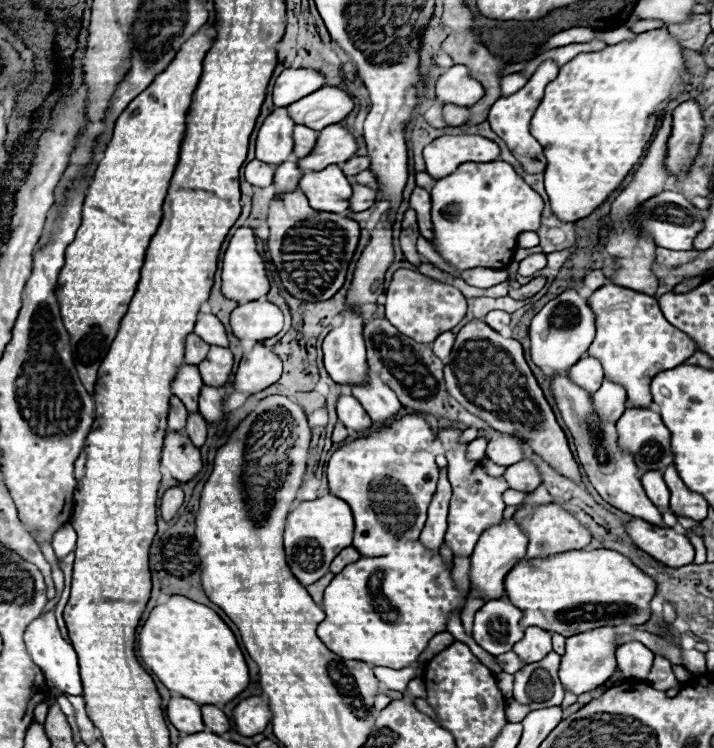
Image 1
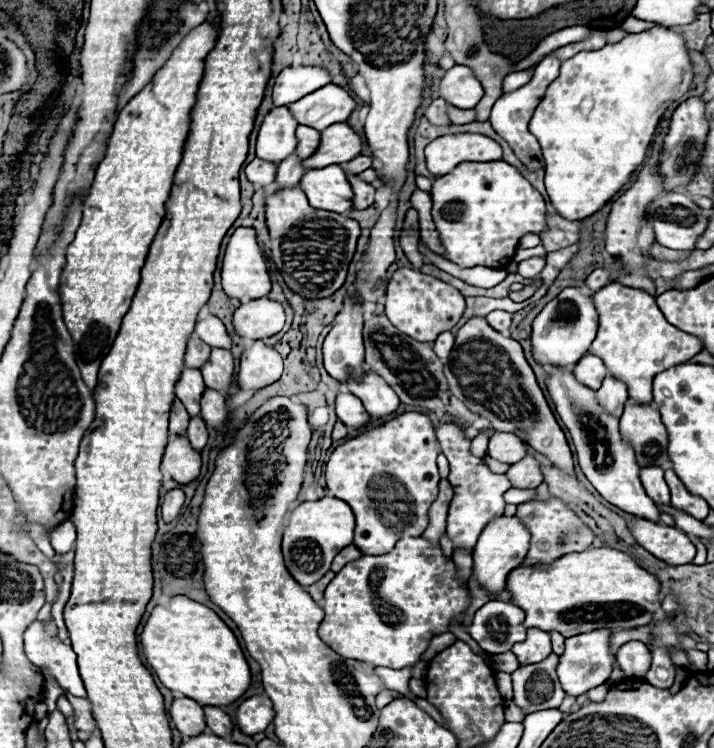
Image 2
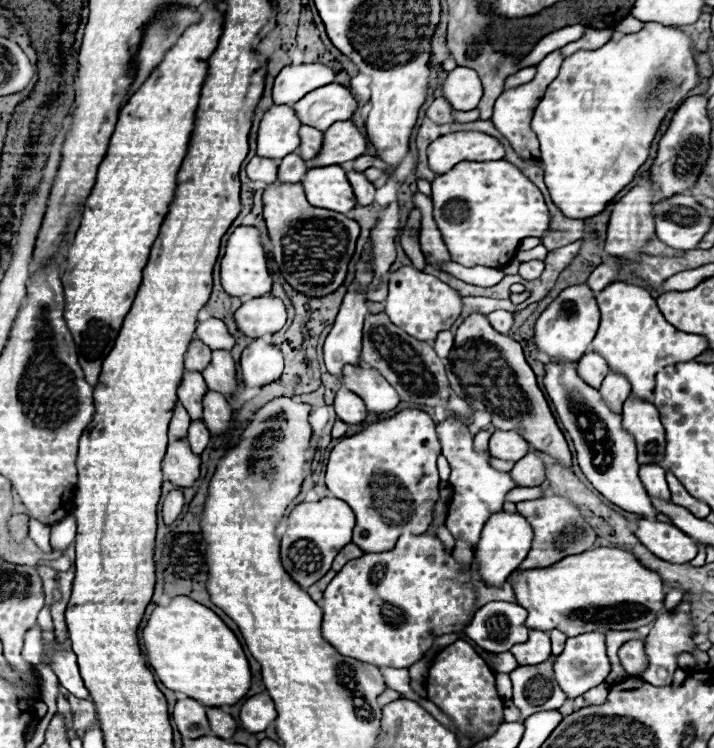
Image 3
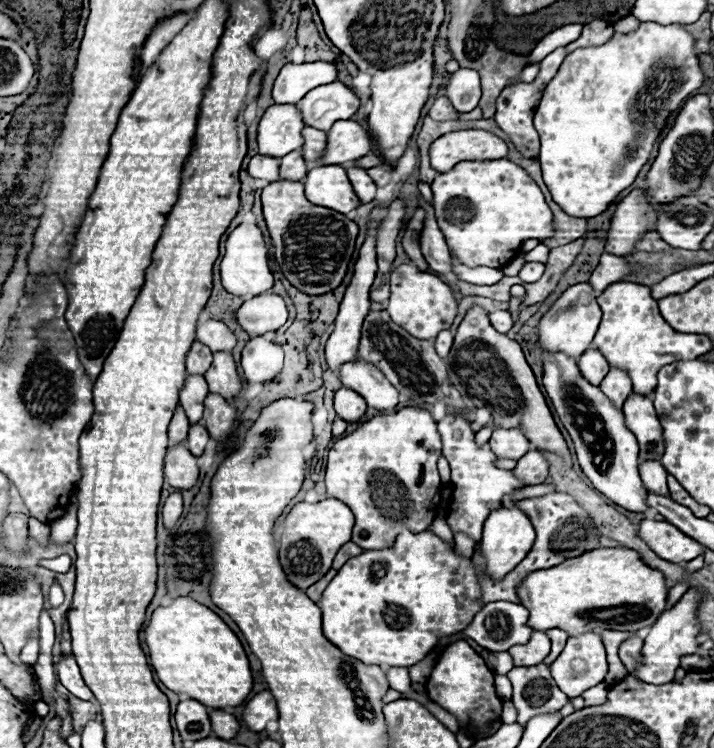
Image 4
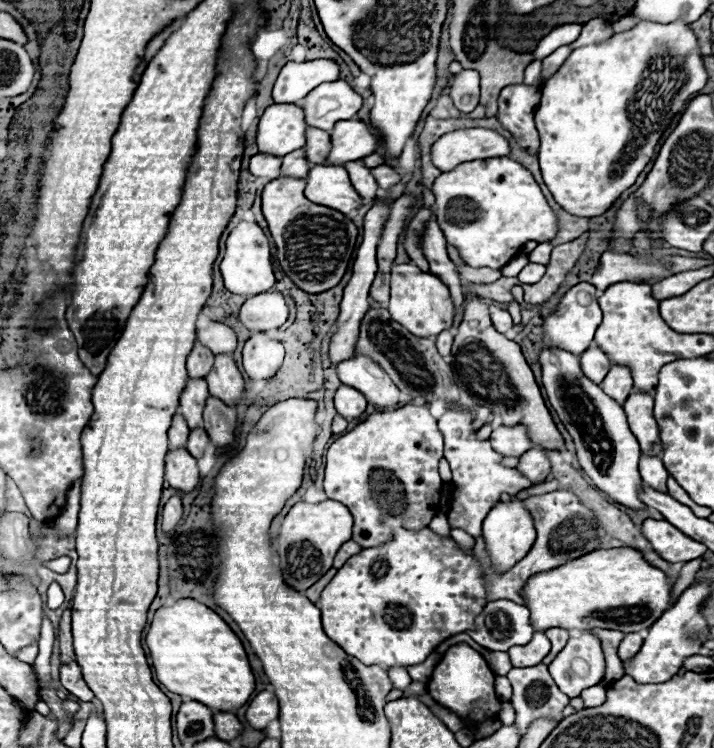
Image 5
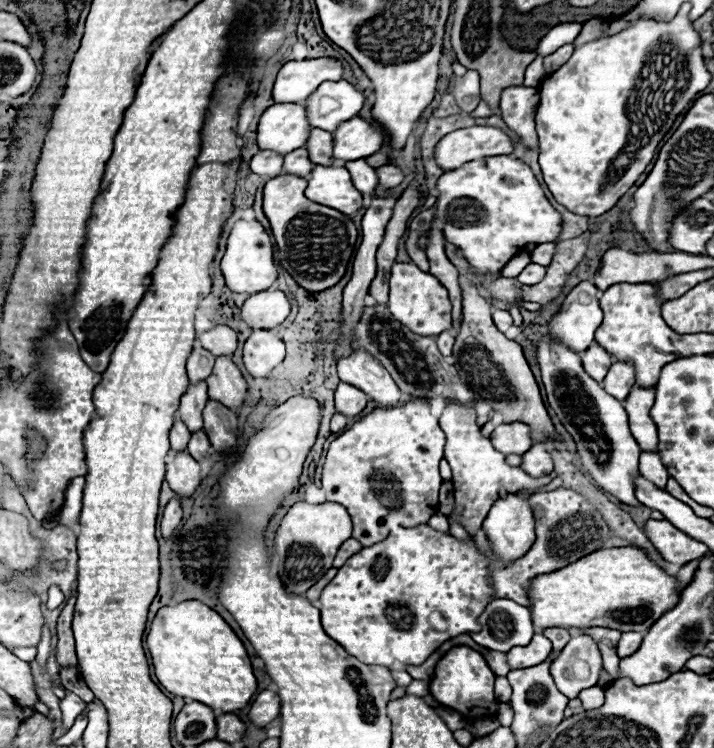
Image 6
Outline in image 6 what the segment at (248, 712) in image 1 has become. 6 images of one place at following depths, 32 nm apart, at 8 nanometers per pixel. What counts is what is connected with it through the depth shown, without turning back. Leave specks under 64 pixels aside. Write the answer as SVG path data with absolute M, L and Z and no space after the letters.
M268 688L268 690L264 690L264 692L258 694L258 698L254 700L254 704L250 706L248 718L256 726L266 726L278 714L280 714L280 696L278 696L278 692L274 688Z

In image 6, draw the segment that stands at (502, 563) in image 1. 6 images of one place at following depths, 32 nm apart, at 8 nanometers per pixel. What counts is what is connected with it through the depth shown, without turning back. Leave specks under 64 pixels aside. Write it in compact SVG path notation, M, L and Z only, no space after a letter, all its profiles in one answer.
M510 492L510 494L498 498L484 520L484 530L488 534L492 552L500 560L512 562L512 560L518 560L520 556L524 556L524 552L530 548L530 544L534 540L534 516L532 516L528 496L522 496L520 492Z

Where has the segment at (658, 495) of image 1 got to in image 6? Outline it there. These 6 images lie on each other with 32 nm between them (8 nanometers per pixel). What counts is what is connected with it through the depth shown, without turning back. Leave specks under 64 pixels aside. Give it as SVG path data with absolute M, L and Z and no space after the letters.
M642 452L640 454L640 474L648 476L648 480L652 480L658 488L664 488L666 480L670 478L656 452Z

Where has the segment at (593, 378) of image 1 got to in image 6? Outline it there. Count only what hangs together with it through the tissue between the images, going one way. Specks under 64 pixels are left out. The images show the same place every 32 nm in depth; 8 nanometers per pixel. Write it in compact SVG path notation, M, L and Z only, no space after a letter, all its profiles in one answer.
M592 344L586 352L582 352L582 364L584 370L594 378L594 380L604 380L604 376L608 374L608 368L614 364L614 358L600 346L600 344Z

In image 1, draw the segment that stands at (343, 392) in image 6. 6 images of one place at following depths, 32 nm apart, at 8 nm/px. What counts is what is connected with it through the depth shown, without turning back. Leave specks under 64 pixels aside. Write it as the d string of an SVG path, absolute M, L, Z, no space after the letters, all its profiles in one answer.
M340 394L338 396L338 404L336 404L336 412L338 412L338 420L346 426L352 428L356 432L364 432L370 428L370 416L366 414L366 410L362 408L362 404L352 396L352 394Z

